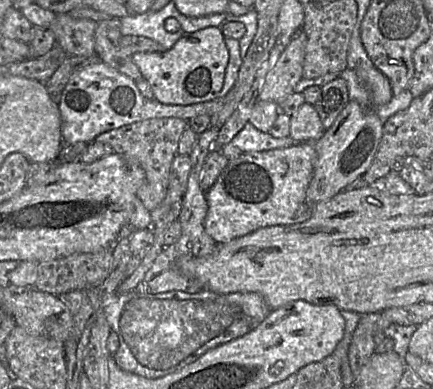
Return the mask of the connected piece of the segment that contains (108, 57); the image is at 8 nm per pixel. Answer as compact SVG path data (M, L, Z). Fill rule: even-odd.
M110 17L98 22L95 32L95 55L107 65L130 77L137 85L142 95L154 98L148 81L132 60L132 55L126 55L119 49L121 34L121 18Z

